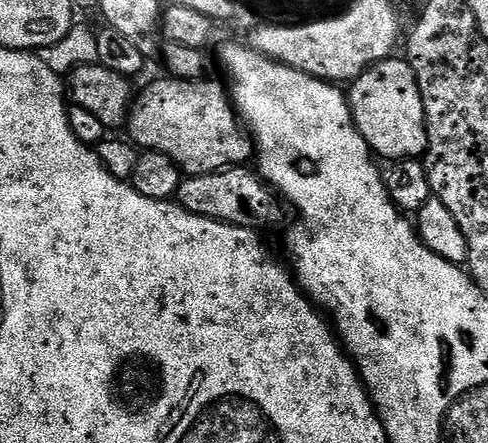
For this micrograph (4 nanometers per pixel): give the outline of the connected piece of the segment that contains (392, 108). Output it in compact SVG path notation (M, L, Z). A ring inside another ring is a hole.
M406 58L383 59L361 72L350 84L349 98L361 137L365 137L380 160L398 161L426 156L427 114L419 82Z

